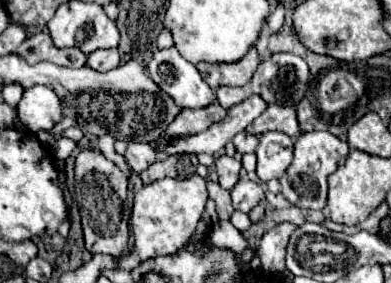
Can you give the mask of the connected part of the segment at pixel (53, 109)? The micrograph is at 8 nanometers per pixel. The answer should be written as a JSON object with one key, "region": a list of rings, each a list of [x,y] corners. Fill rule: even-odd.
{"region":[[[33,85],[23,91],[17,103],[17,117],[33,133],[49,131],[63,117],[59,97],[49,87]]]}

